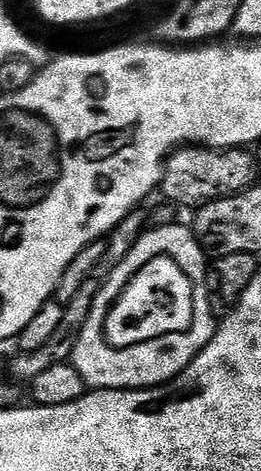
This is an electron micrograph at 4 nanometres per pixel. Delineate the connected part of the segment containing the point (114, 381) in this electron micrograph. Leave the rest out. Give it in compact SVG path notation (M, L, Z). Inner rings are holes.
M182 222L149 227L140 234L126 259L118 264L107 281L101 283L94 308L86 320L86 328L82 328L82 336L78 336L70 361L78 368L85 387L92 390L150 390L153 386L171 382L204 351L206 344L210 344L215 336L218 325L217 315L212 313L208 299L210 260L206 257L207 251L197 240L193 229L182 225ZM158 255L166 255L176 268L184 268L186 274L194 278L194 284L198 284L194 326L184 326L184 334L180 334L180 338L176 338L176 326L140 326L140 330L132 330L132 334L124 334L128 326L108 326L108 334L104 334L102 324L106 324L109 312L122 291Z

